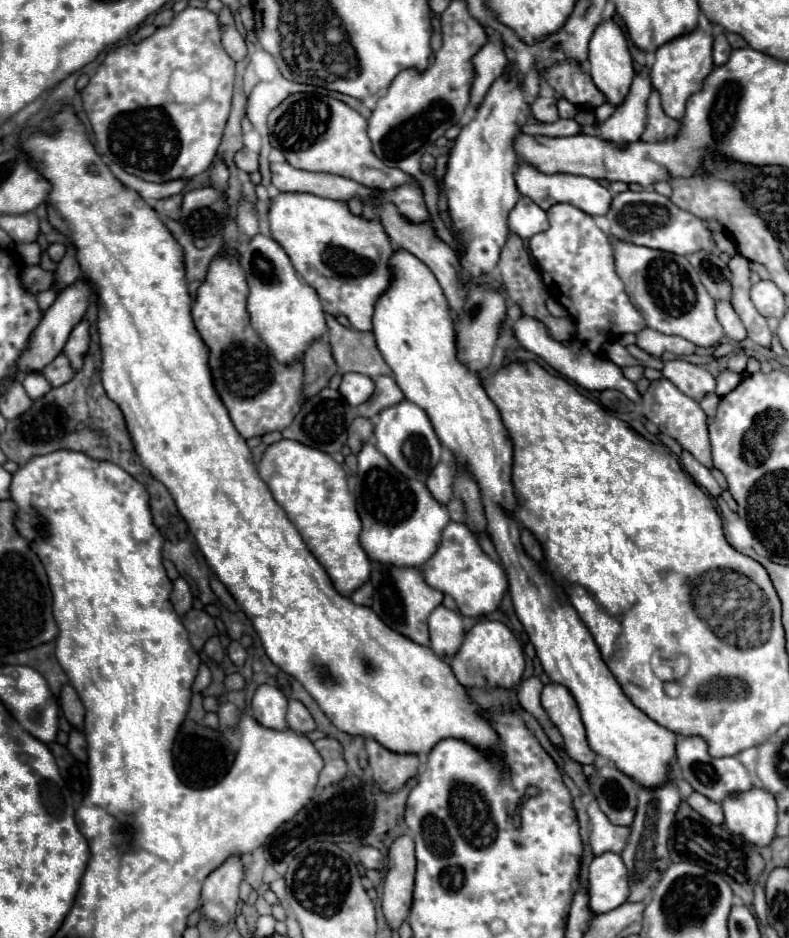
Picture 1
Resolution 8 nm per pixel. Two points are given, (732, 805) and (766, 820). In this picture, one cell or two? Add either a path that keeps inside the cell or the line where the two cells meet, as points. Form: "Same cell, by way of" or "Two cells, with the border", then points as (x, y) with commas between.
Same cell, by way of (749, 814)

